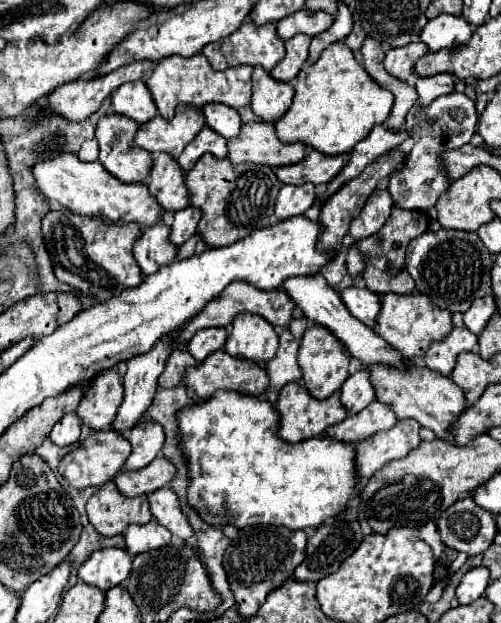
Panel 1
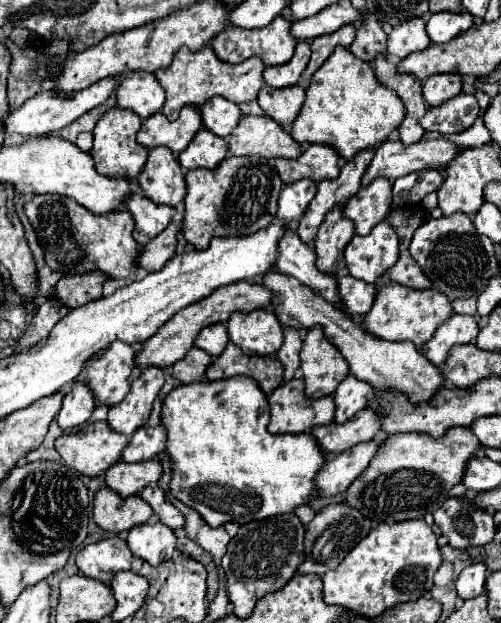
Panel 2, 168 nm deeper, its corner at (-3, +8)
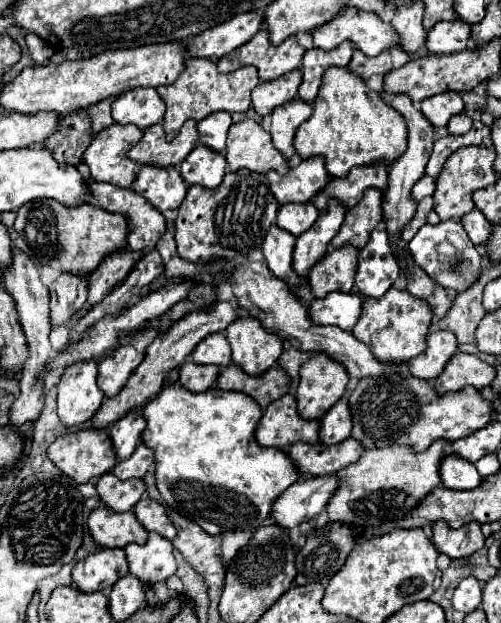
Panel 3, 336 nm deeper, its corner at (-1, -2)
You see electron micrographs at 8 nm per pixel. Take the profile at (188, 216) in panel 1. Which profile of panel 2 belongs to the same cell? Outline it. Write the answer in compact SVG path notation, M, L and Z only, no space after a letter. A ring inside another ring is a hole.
M171 223L155 241L149 241L147 245L141 247L141 253L137 257L137 265L149 273L159 271L167 259L175 255L175 243L177 243L177 233L181 231L179 223Z

